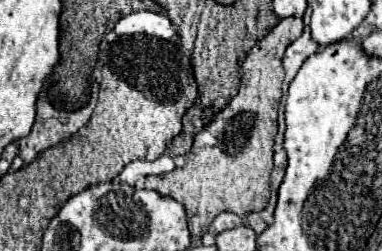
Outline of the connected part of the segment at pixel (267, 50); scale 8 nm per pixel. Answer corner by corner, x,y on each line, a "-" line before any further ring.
287,17
281,19
261,41
257,41
239,69
239,93
207,127
195,135
185,165
159,177
145,177
145,189
169,195
185,207
191,235
203,235
215,215
223,211
247,215
265,209
269,201
269,173
273,169
277,107
285,75
281,57
287,45
291,45
301,33
301,17

